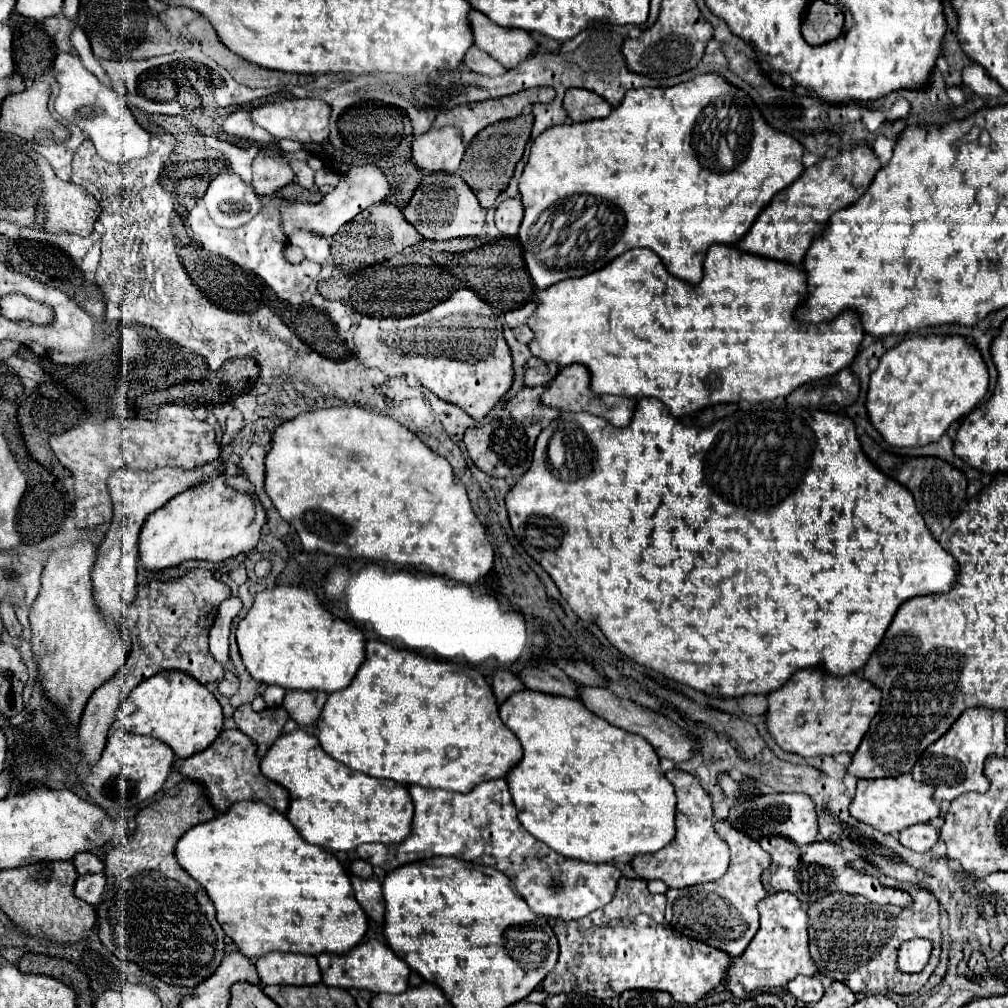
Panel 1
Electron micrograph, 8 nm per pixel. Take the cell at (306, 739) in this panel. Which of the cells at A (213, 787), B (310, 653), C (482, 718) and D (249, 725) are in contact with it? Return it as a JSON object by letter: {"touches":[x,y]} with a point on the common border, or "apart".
{"A":{"touches":[278,783]},"B":"apart","C":{"touches":[352,768]},"D":{"touches":[271,745]}}

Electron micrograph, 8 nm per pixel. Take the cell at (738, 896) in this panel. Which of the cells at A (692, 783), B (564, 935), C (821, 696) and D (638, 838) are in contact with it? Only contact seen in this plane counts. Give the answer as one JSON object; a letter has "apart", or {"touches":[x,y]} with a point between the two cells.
{"A":{"touches":[721,875]},"B":{"touches":[690,936]},"C":"apart","D":"apart"}

